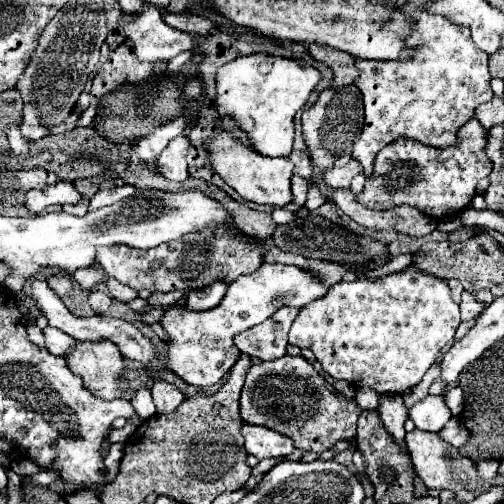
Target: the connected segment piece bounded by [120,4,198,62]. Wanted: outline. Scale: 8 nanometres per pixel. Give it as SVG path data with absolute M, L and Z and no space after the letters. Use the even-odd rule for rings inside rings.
M150 4L120 18L124 36L132 40L134 52L144 62L168 62L180 52L196 48L192 34L180 32L162 20L162 12Z

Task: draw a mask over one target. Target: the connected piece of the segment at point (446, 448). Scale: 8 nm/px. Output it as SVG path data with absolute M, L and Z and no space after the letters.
M414 430L406 434L406 446L414 464L416 474L422 478L426 488L436 488L436 490L476 490L478 494L488 492L488 488L480 488L480 476L476 472L476 464L464 456L458 454L458 448L442 442L438 434Z

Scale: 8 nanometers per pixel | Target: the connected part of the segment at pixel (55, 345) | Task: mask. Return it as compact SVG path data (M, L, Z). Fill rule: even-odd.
M48 326L44 330L44 338L46 338L46 348L52 354L60 354L60 356L66 356L76 344L76 340L72 340L70 336L66 336L64 332L60 332L58 328L52 328L52 326Z

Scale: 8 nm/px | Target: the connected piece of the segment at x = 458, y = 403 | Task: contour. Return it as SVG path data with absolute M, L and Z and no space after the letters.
M452 386L448 392L446 392L446 398L444 398L446 406L450 408L452 416L458 416L462 412L462 406L464 406L464 394L458 386Z

